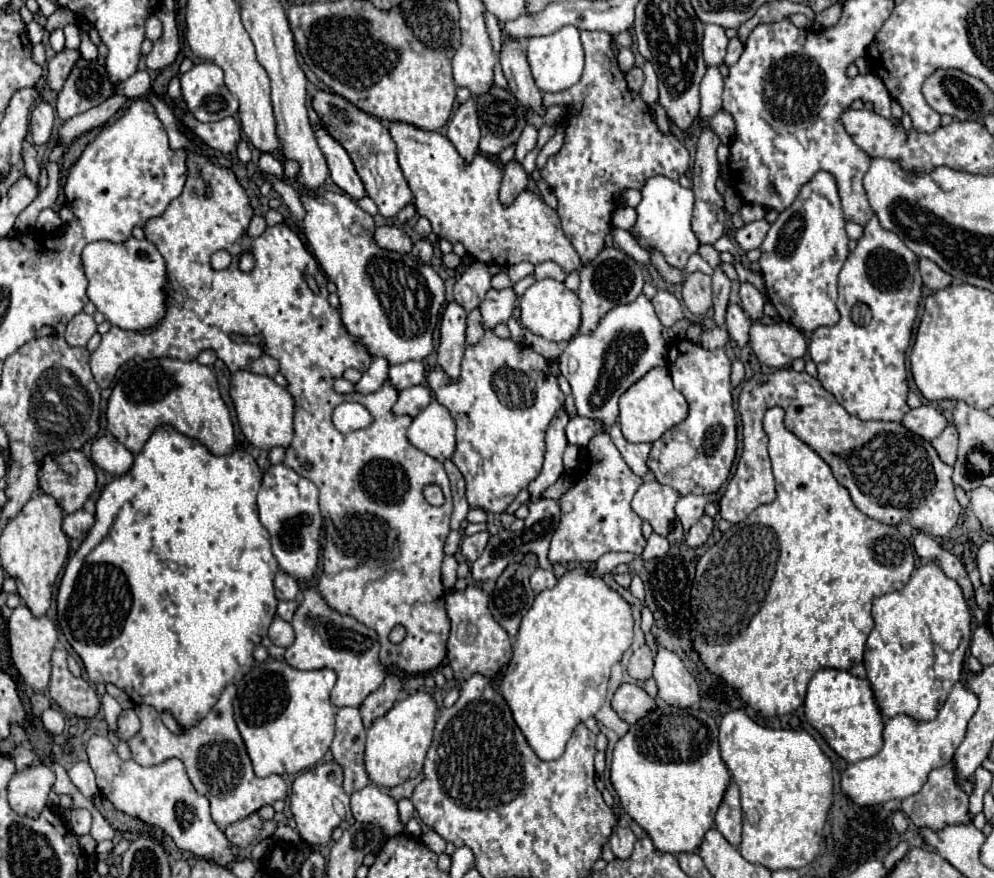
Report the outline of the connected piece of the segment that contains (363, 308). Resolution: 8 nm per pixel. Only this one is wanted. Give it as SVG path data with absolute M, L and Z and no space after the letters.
M302 190L300 202L306 210L306 216L302 220L304 236L324 270L324 274L336 284L338 298L340 298L340 312L342 322L346 330L352 336L358 336L368 352L372 356L384 356L390 364L402 364L410 360L424 360L428 354L434 352L434 340L432 334L438 324L440 308L446 302L444 292L444 280L434 272L434 268L428 268L426 264L420 264L412 254L398 254L380 248L374 244L374 220L370 214L358 208L358 204L342 192L330 192L330 190Z

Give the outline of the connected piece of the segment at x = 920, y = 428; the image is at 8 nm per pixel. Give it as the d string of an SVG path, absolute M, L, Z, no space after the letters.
M924 404L920 408L910 410L902 418L902 426L906 426L908 430L912 430L914 434L922 436L924 440L934 440L938 434L944 432L944 428L948 426L948 420L942 414L942 410Z

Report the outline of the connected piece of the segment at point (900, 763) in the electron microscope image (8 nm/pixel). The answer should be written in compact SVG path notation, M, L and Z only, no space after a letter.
M962 678L952 686L944 708L940 708L934 720L920 722L906 714L888 718L882 750L872 758L850 764L842 774L842 790L860 806L876 806L894 798L904 800L916 794L924 786L930 770L946 764L954 756L958 744L966 736L966 726L976 710L978 696L970 692L966 680Z

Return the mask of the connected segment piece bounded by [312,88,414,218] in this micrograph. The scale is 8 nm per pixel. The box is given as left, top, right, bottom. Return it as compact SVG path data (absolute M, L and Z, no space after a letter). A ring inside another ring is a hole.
M318 88L314 92L312 108L320 116L320 124L348 152L358 176L364 182L366 194L374 200L374 204L378 206L380 214L384 218L394 218L402 208L406 208L408 204L414 202L414 196L402 176L398 160L396 160L396 144L394 144L388 128L376 116L362 112L360 108L350 104L346 98L338 96L332 90L324 90L324 88ZM370 156L374 156L376 162L370 162Z

